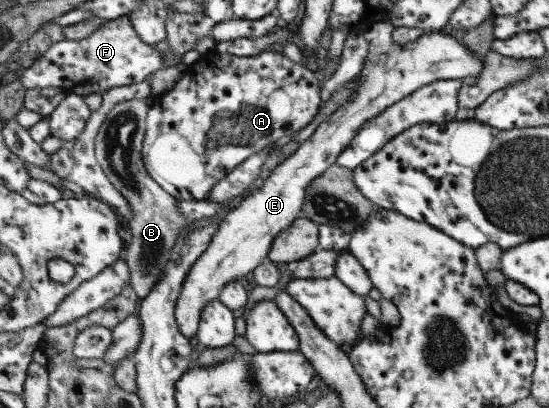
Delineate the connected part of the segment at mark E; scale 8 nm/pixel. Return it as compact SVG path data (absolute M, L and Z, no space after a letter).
M387 19L373 23L363 28L364 35L370 45L370 54L362 72L362 81L356 89L356 93L350 97L350 101L342 103L336 113L332 113L327 122L323 122L314 133L311 139L306 140L298 148L298 151L288 157L282 165L272 171L272 175L264 180L262 187L256 189L247 197L243 196L237 209L227 210L223 214L223 223L220 225L214 239L212 239L207 252L200 257L199 261L192 267L184 283L183 291L180 294L175 316L179 322L179 330L186 336L197 337L200 322L203 319L204 308L209 303L218 300L220 292L224 291L232 280L249 279L257 268L266 263L272 244L275 243L276 237L285 229L291 227L300 217L302 217L304 202L307 199L308 188L312 181L324 175L332 165L336 164L344 150L350 146L351 141L355 140L356 135L363 129L370 119L384 115L386 111L393 110L394 105L401 99L418 91L424 86L430 85L436 80L462 79L462 77L478 76L484 64L485 57L473 55L471 50L456 37L455 34L446 35L438 31L426 33L416 41L406 47L394 44L393 32L397 28Z

